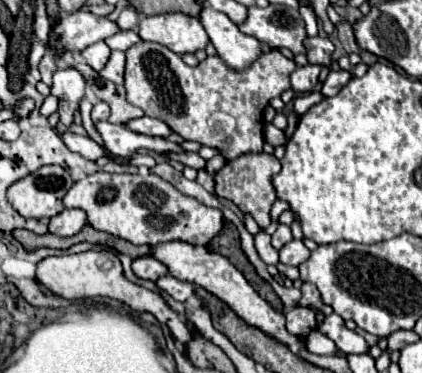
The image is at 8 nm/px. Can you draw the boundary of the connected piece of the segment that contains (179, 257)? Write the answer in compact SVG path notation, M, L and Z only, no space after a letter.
M178 240L158 244L156 248L152 248L152 256L156 260L160 260L168 268L168 274L174 276L176 280L184 280L184 282L192 282L196 286L202 286L204 290L208 290L210 294L214 294L216 298L226 302L246 324L260 328L262 332L274 336L276 340L280 340L286 346L290 346L290 344L294 344L298 340L296 336L286 332L284 316L274 312L270 308L270 304L256 294L256 290L246 282L246 278L224 256L220 256L216 252L210 252L204 246L194 246L194 244L178 242Z

